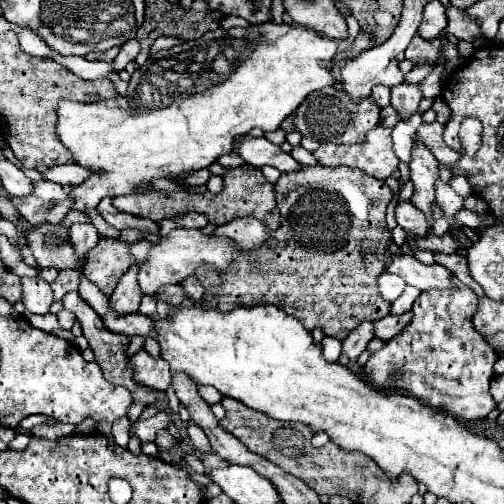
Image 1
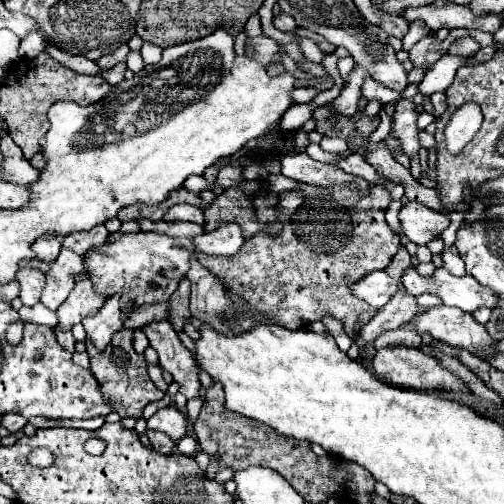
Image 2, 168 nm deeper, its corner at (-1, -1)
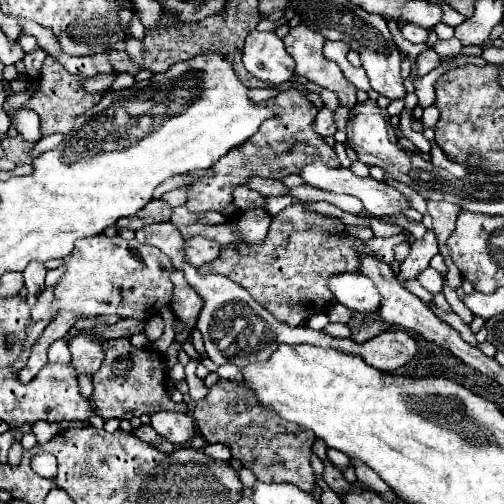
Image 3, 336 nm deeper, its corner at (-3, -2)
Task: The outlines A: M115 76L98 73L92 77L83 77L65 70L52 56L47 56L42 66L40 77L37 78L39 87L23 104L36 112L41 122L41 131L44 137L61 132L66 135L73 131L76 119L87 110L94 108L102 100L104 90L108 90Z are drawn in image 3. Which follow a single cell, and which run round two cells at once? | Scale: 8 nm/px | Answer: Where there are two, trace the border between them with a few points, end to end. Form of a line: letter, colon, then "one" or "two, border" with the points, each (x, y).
A: two, border (85, 77), (81, 81), (81, 87), (90, 93), (98, 91), (101, 93)

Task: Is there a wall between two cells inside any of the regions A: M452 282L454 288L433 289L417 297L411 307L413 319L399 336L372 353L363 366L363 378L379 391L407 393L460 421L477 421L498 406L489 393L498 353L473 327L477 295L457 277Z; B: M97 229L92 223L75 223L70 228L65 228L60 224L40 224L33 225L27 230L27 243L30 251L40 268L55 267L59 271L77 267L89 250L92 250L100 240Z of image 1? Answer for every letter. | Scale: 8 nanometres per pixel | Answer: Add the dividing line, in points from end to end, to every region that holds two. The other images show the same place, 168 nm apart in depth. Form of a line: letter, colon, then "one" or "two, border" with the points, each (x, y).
A: one
B: two, border (68, 228), (68, 239), (71, 242), (73, 252), (80, 259)

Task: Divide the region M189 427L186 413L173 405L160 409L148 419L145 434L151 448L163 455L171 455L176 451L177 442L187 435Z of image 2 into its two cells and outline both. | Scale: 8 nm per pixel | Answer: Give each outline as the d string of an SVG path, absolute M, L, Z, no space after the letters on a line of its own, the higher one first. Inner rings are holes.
M174 405L160 409L147 421L147 429L162 431L175 442L187 435L189 427L186 413L181 412Z
M146 430L146 436L150 440L151 448L154 448L158 453L163 453L163 455L171 455L171 453L176 451L175 445L177 442L172 441L166 433L156 430Z

